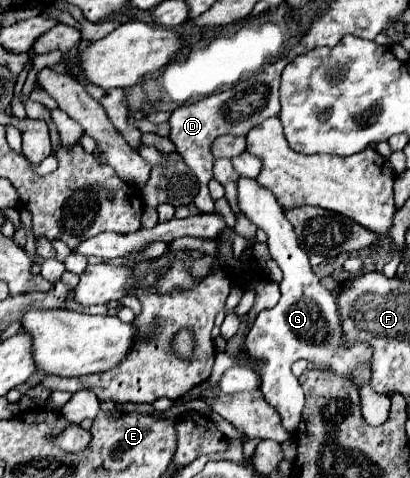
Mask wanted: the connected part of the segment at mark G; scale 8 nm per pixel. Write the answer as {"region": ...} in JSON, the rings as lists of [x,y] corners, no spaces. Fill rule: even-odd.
{"region":[[[241,177],[239,207],[259,229],[267,233],[269,253],[283,271],[281,299],[273,309],[263,311],[257,317],[253,329],[249,331],[245,339],[245,347],[259,367],[261,393],[265,401],[269,401],[269,405],[277,409],[277,413],[281,415],[283,427],[289,433],[293,433],[297,425],[301,423],[301,409],[303,409],[303,389],[299,387],[297,377],[293,377],[291,373],[293,359],[307,359],[315,367],[331,371],[333,375],[351,381],[355,389],[361,389],[363,381],[355,377],[355,371],[371,363],[373,349],[367,343],[351,343],[351,345],[345,343],[335,295],[319,283],[317,275],[313,273],[309,265],[307,253],[297,243],[293,225],[289,225],[277,201],[273,201],[273,193],[257,185],[257,181]]]}

